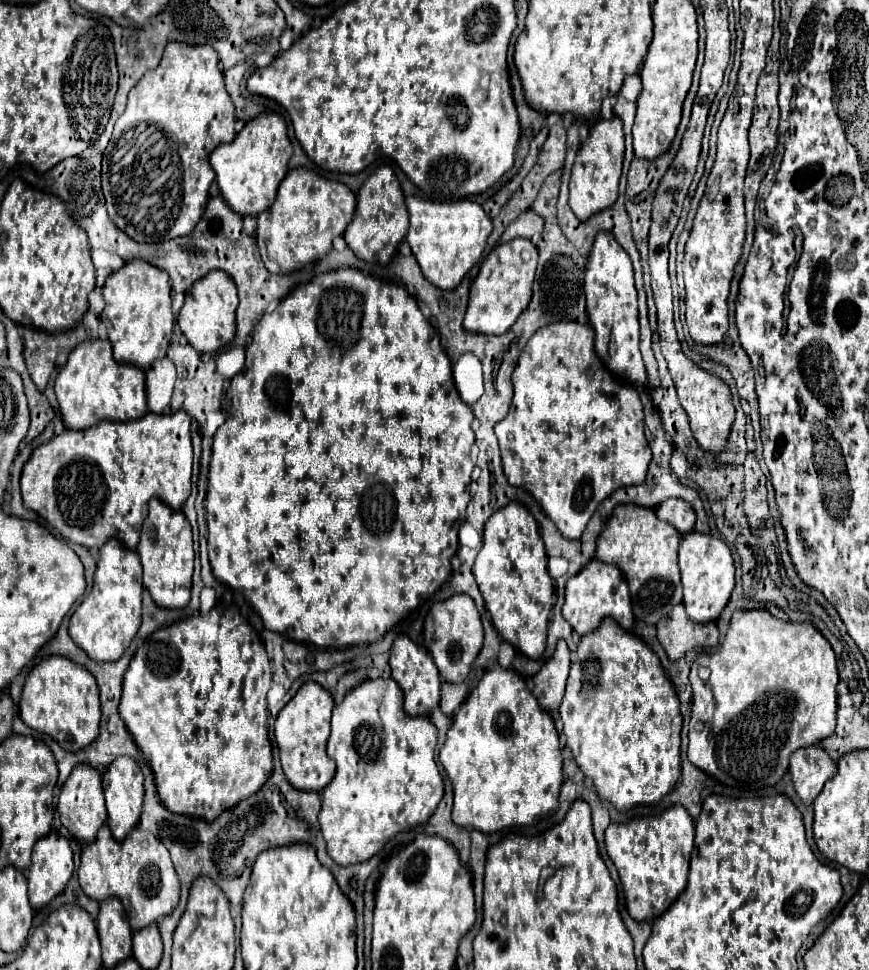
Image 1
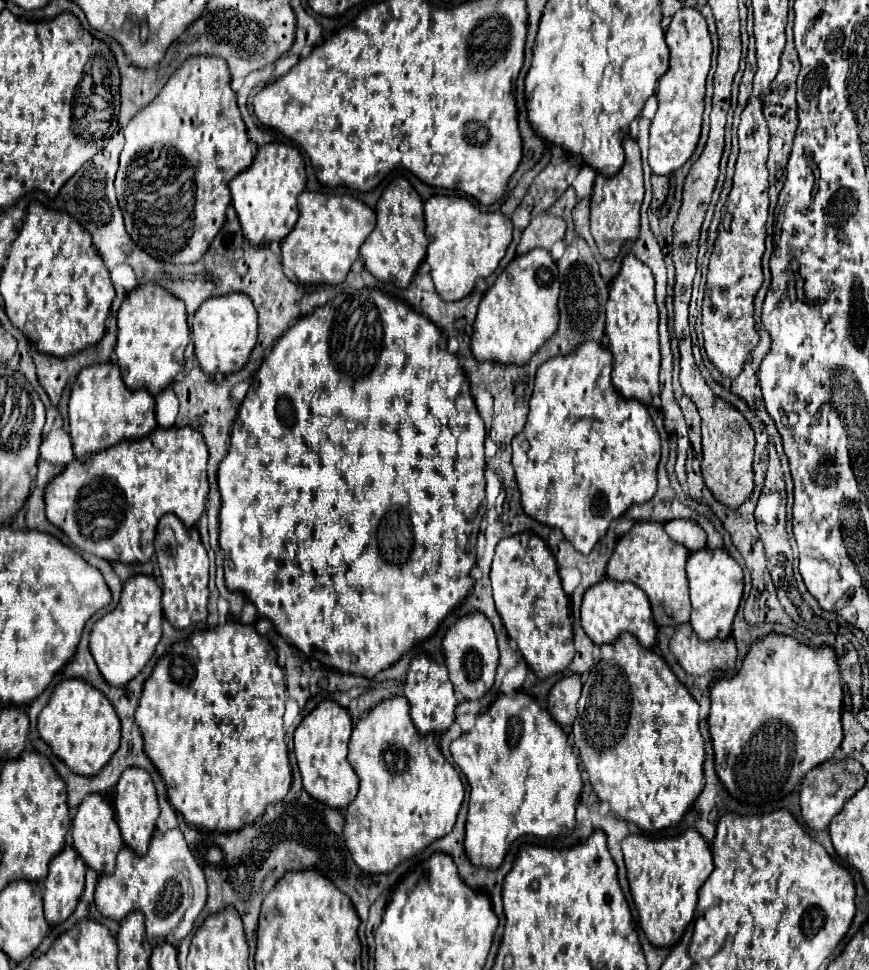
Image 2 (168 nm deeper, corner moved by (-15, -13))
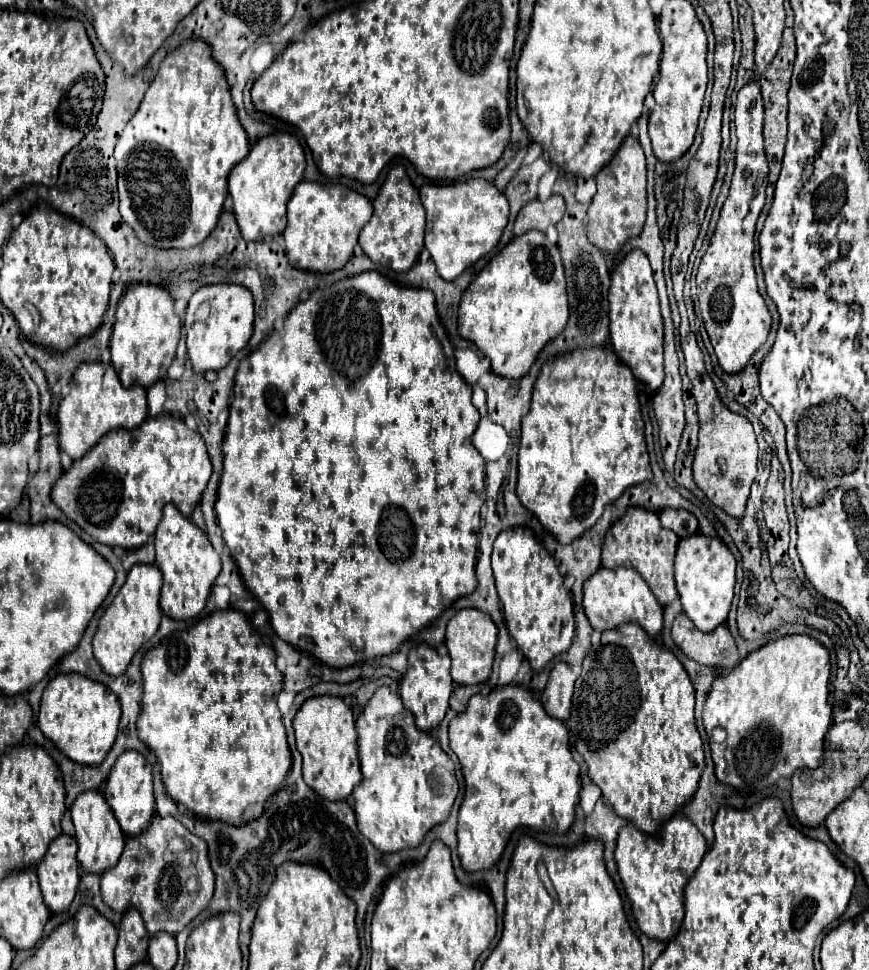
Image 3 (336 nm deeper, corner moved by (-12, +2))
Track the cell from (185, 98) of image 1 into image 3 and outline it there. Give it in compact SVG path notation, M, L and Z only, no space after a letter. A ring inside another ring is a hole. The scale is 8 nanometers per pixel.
M189 40L167 56L135 116L125 126L115 160L119 172L121 216L135 230L141 242L157 248L189 248L203 242L215 228L227 198L229 170L249 154L247 132L243 130L225 72L209 56L203 40Z

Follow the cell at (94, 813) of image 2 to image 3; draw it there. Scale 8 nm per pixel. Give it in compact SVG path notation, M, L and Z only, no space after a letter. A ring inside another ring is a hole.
M89 790L89 792L83 792L81 796L77 796L77 800L71 806L71 818L73 818L75 830L77 830L75 832L75 838L79 844L77 860L83 868L83 872L103 874L105 870L113 868L119 862L119 856L123 852L125 834L121 832L117 818L113 816L109 804L105 804L105 798L101 796L101 792Z

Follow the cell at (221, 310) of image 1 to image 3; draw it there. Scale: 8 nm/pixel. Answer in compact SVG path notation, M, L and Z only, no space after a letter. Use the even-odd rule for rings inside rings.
M209 284L199 288L189 300L183 328L193 372L219 372L241 348L245 348L253 334L253 296L249 296L247 288L231 284Z

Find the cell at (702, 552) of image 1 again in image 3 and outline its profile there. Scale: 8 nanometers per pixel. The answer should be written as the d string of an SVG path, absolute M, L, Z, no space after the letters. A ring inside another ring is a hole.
M705 534L681 538L675 552L675 582L683 612L701 632L711 632L713 628L725 624L731 608L735 588L735 556L719 538Z

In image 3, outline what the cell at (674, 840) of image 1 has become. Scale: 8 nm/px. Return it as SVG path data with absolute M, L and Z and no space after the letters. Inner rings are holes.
M683 814L663 824L659 836L649 836L633 824L625 824L617 836L615 862L625 892L633 906L633 916L641 932L653 940L669 942L683 920L683 888L699 868L707 844L697 826Z

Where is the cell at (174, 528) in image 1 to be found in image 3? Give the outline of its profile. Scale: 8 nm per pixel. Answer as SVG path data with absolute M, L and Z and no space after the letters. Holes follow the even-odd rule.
M173 504L165 506L163 518L155 532L155 566L163 572L161 608L173 620L189 620L197 616L209 598L211 586L221 572L221 558L213 550L205 532L199 530L189 518L185 518Z

